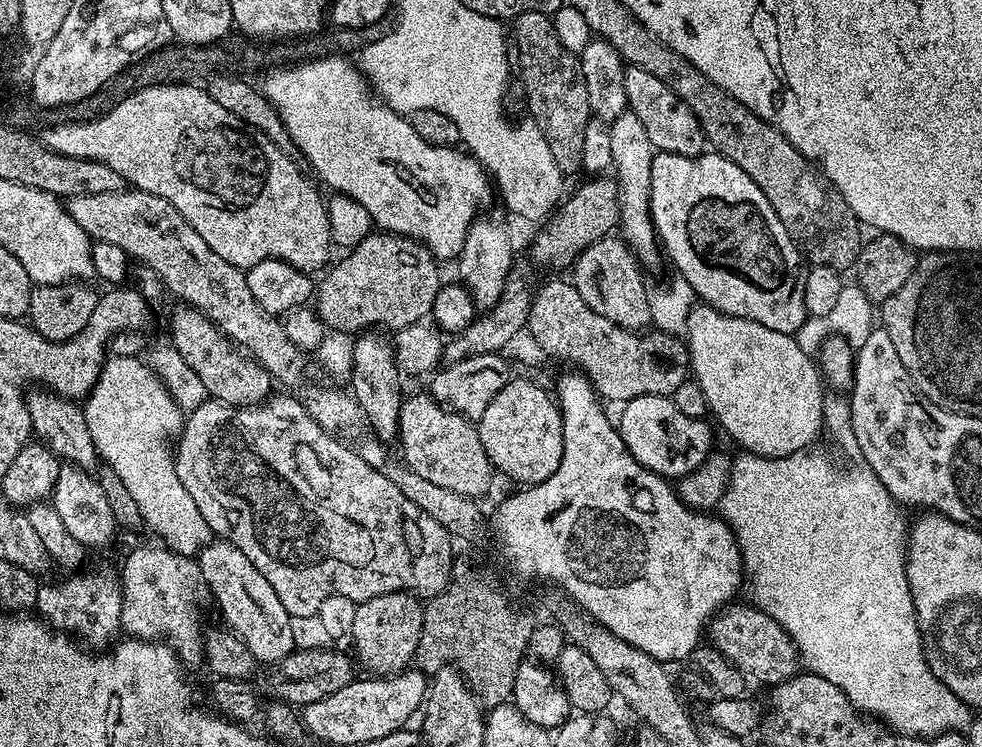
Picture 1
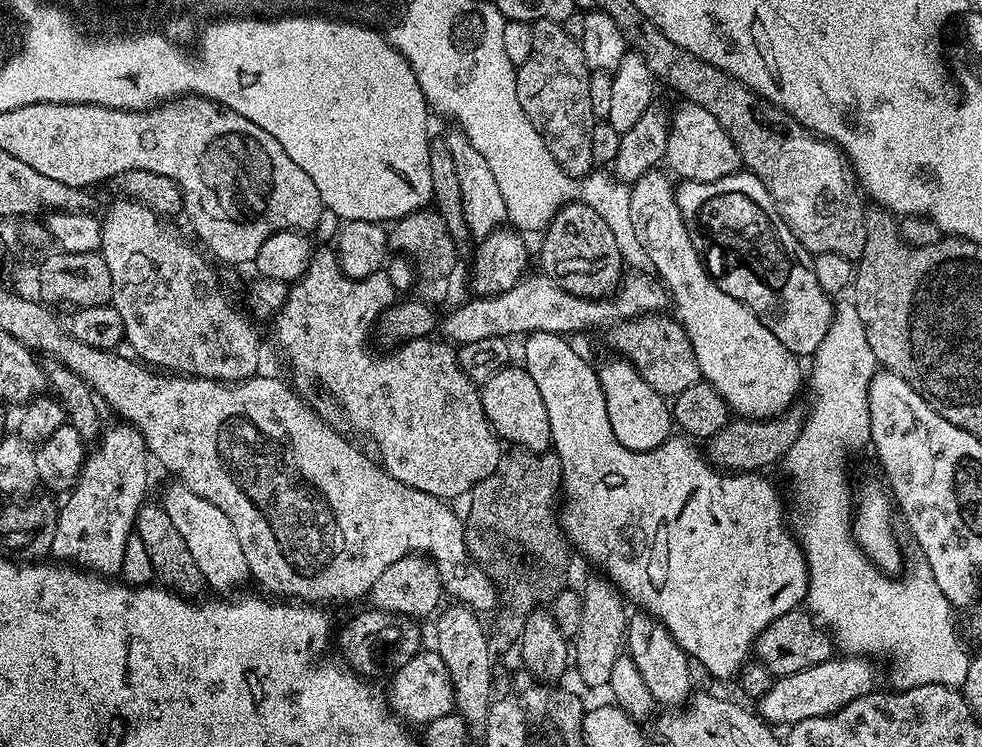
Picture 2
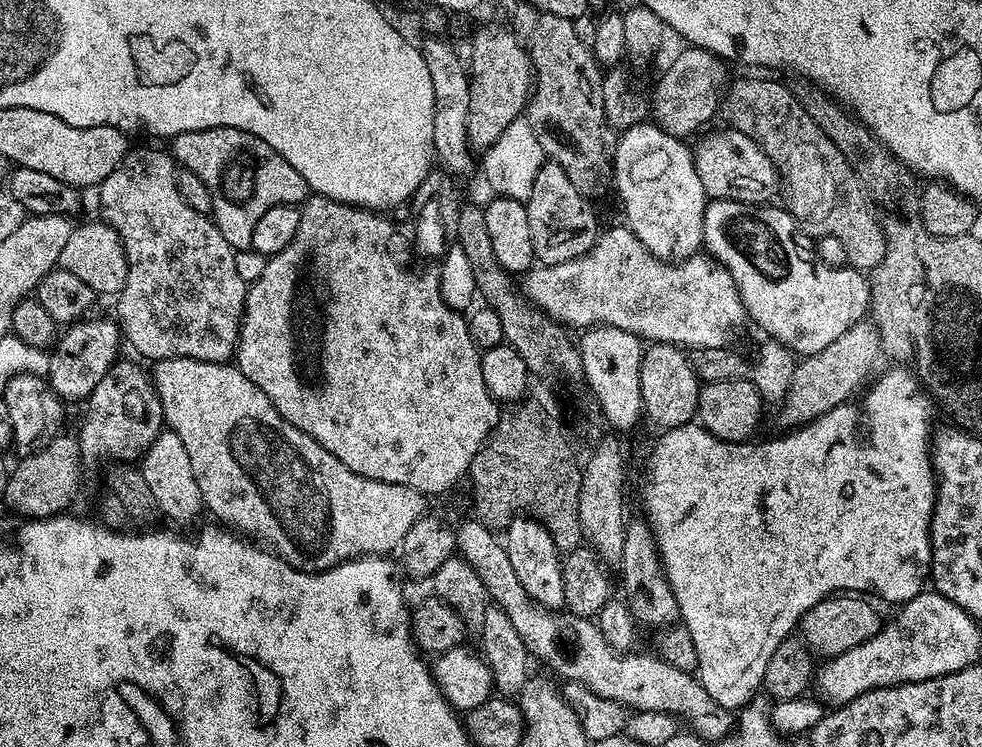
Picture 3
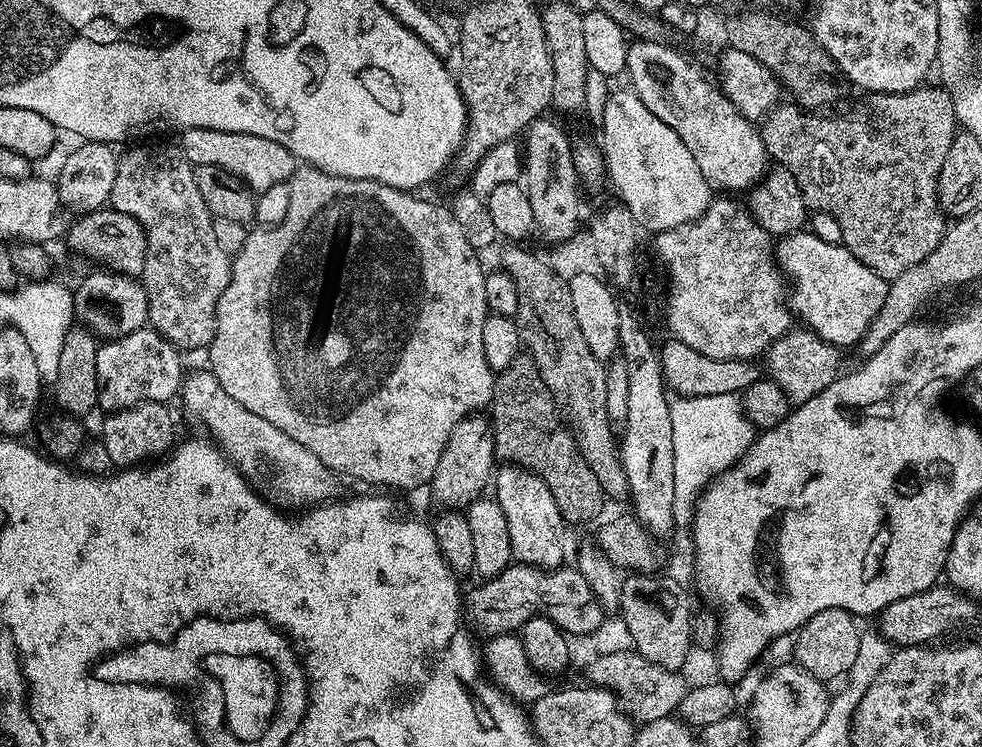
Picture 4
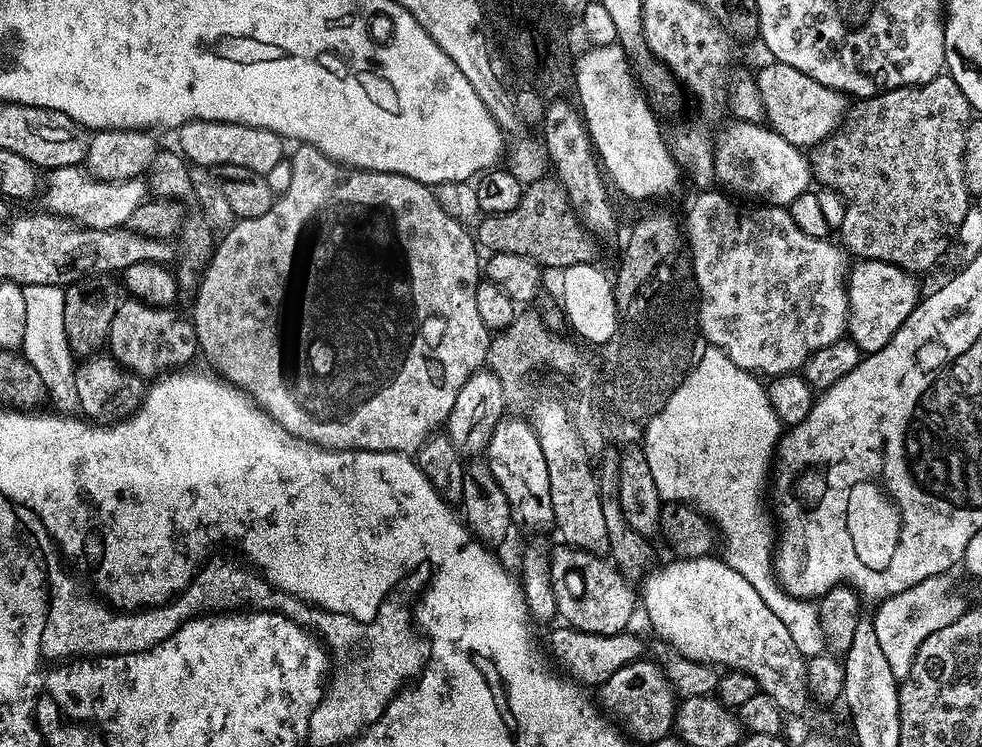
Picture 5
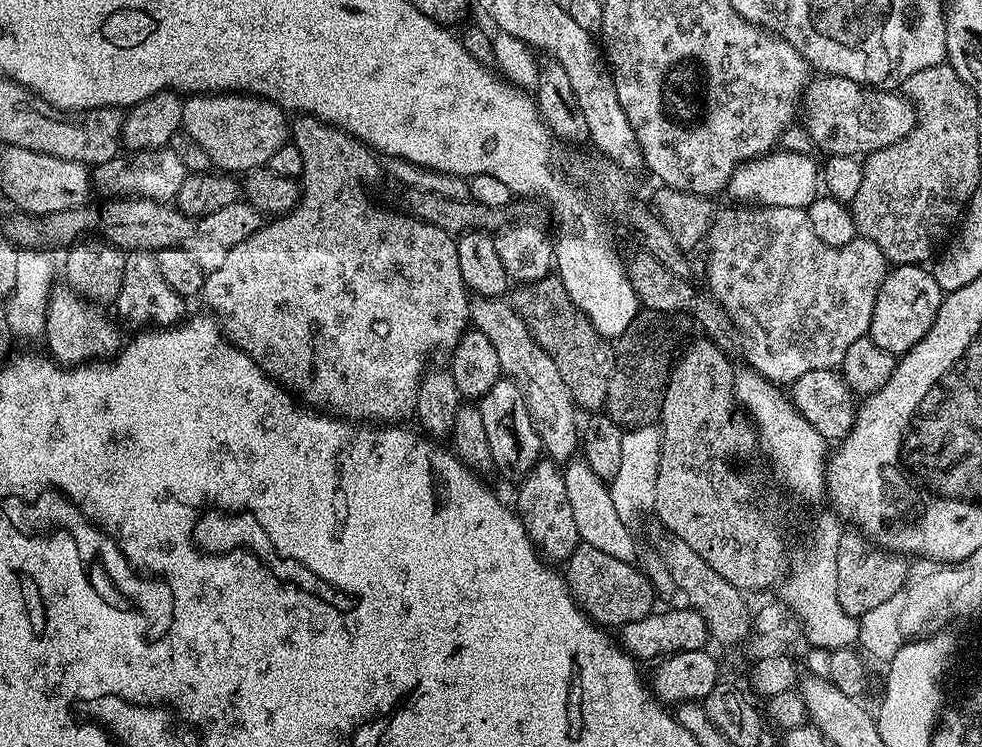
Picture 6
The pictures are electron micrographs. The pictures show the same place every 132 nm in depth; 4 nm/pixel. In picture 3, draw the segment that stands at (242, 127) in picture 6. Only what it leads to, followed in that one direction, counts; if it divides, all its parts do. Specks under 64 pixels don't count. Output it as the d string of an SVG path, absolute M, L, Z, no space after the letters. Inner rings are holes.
M207 128L197 132L183 132L171 141L171 155L181 169L198 174L206 186L206 190L212 199L212 211L210 219L216 229L226 238L226 242L233 250L251 249L254 226L258 226L258 220L268 210L274 210L276 206L300 206L307 201L310 189L306 178L282 158L262 138L258 138L249 132L243 132L237 128Z

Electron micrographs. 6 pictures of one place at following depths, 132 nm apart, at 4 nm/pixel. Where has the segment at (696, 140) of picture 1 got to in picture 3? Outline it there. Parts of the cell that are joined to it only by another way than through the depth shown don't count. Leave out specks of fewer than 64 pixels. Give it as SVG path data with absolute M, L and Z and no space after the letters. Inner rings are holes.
M725 127L725 132L712 132L700 145L695 145L694 159L698 178L702 181L702 190L709 200L733 200L739 204L759 204L768 206L777 199L781 191L780 173L774 162L746 134L735 128Z

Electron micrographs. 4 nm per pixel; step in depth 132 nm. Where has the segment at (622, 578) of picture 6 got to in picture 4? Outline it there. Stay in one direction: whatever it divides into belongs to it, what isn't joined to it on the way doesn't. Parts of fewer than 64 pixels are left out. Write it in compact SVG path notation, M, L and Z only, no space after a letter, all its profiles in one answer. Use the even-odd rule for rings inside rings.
M519 562L509 564L506 570L502 570L502 574L480 582L477 588L469 592L467 589L462 608L467 623L477 633L480 631L484 638L515 633L535 616L550 618L569 637L588 636L603 626L606 616L606 609L598 602L590 582L582 578L575 566L546 569Z

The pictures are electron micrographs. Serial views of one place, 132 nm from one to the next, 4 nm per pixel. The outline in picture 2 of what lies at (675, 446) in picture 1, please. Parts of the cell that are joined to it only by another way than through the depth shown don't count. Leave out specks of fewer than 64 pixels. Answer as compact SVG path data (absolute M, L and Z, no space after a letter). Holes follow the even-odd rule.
M611 358L599 365L600 385L606 398L606 414L610 414L610 430L622 446L635 452L649 452L666 442L674 432L670 404L647 384L635 367L623 358Z

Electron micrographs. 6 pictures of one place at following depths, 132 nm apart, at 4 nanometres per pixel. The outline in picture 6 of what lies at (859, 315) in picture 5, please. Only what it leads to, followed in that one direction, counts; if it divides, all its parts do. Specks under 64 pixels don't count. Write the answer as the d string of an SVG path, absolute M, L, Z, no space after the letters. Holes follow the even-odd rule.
M919 264L895 265L885 276L874 302L868 335L882 350L897 358L914 347L930 330L945 293L940 291L935 275Z

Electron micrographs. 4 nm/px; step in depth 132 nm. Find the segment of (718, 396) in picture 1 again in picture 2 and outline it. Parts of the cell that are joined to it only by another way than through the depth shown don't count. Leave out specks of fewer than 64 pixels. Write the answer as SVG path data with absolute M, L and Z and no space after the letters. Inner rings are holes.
M653 170L638 178L631 185L630 194L631 219L634 222L635 233L648 255L648 263L656 267L655 275L662 281L669 297L671 307L676 307L675 319L686 330L690 338L690 346L694 346L694 358L698 358L701 377L722 394L729 409L737 417L749 420L769 420L771 416L780 416L797 403L796 395L800 392L801 361L738 298L730 298L726 290L716 285L715 280L708 275L700 251L694 246L692 236L686 230L682 214L678 210L676 188L673 181L663 171Z

